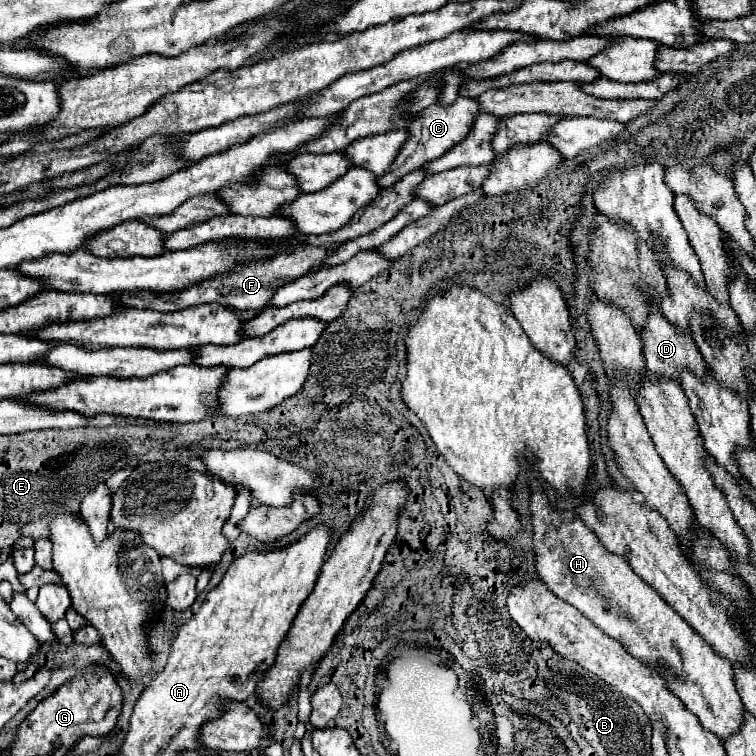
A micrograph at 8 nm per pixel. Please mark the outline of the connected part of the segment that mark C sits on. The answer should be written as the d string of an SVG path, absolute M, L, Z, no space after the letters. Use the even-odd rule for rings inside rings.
M458 97L452 105L426 107L426 111L422 111L422 115L416 115L410 121L410 125L406 127L408 139L402 145L402 149L398 151L398 155L394 159L394 165L390 165L390 171L386 175L378 177L378 185L380 187L390 187L400 177L408 175L410 171L422 167L424 163L428 163L432 159L438 159L452 145L456 145L462 139L462 135L466 135L470 131L476 117L478 117L478 103L476 103L476 99L468 99L468 97Z

